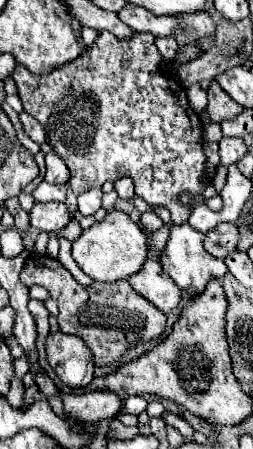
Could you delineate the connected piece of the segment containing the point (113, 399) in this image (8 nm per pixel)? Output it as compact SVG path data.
M86 392L82 396L60 394L60 398L62 398L64 414L68 418L88 424L114 418L122 408L122 400L114 392Z

